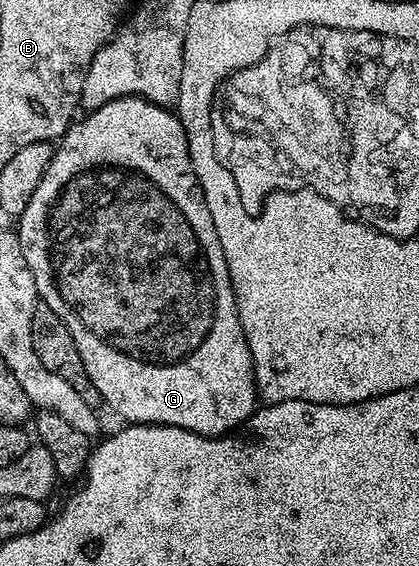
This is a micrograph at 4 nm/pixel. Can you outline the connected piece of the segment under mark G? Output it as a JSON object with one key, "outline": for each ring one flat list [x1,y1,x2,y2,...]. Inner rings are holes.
{"outline":[[121,97,112,103,108,103,99,109,91,109,85,114,87,117,75,120,70,128,62,134,57,142,52,159,48,163,48,171,44,171,44,179,40,179,40,187,32,191,32,199,28,199,28,207,24,207,21,217,16,221,16,232,20,239,20,247,24,251,24,259,28,259,28,271,32,271,32,279,36,279,36,291,41,304,52,307,56,315,68,327,72,339,76,343,76,351,84,363,84,371,88,379,92,379,94,386,100,391,103,402,114,413,123,417,123,422,135,425,174,425,177,429,187,429,193,433,199,433,201,437,220,437,241,427,247,419,254,414,259,404,258,388,254,386,254,364,252,363,252,351,248,347,248,339,244,339,244,331,240,327,240,315,236,307,236,295,228,275,228,263,224,259,224,247,220,247,220,239,216,239,216,226,212,223,212,214,208,212,208,203,204,203,204,195,200,191,200,183,192,171,192,159,188,155,188,135,180,123,177,112,169,108,152,105,142,97]]}

